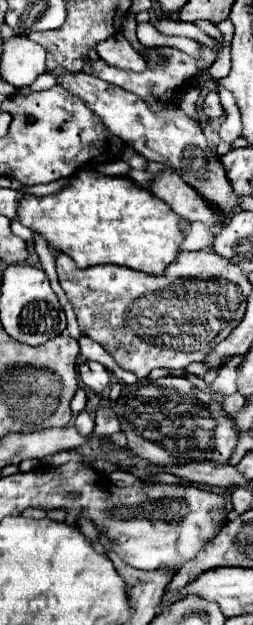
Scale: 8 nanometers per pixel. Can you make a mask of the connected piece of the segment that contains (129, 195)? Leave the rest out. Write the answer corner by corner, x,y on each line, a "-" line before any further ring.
93,169
77,171
77,175
69,181
69,185
55,195
49,197
23,195
17,207
17,217
33,233
45,237
45,241
51,247
55,247
59,253
69,255
81,269
113,263
113,265
123,265
135,271
157,275
163,273
167,265
177,257
179,245
183,241
183,233
179,229
181,219
177,213
171,211
171,207
165,201
161,201
149,189
139,187
127,177
109,177

